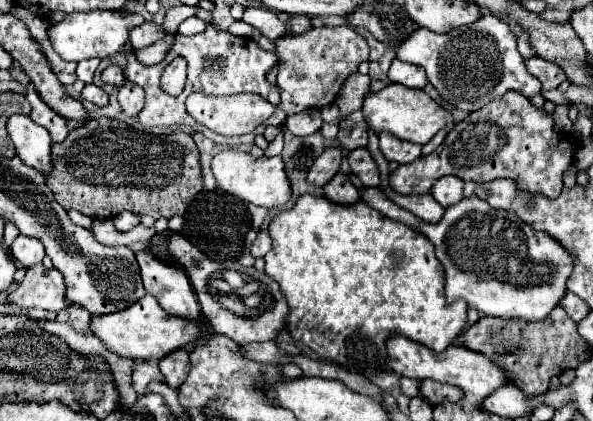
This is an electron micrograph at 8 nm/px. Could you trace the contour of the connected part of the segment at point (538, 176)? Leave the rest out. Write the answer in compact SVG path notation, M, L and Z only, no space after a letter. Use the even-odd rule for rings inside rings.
M508 92L454 124L432 154L416 158L412 164L398 166L390 174L390 186L400 194L428 194L434 182L446 174L472 182L510 178L522 192L558 198L564 188L562 176L566 168L572 166L574 154L576 146L572 136L564 132L556 134L554 120L548 112L532 106L526 96Z

